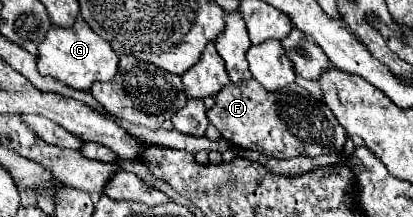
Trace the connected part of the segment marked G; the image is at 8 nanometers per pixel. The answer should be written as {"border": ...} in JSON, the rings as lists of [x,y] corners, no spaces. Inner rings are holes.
{"border":[[[81,17],[71,27],[51,27],[45,41],[39,45],[37,69],[41,75],[51,75],[73,89],[91,89],[95,81],[111,81],[117,73],[119,57],[107,41],[103,41]]]}

